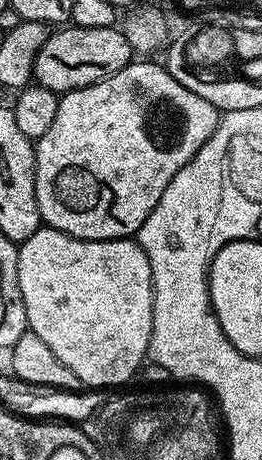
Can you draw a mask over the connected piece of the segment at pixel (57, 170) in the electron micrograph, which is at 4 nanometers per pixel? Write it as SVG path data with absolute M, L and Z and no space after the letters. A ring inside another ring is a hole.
M134 60L128 66L124 66L119 72L115 72L109 78L99 80L87 88L78 90L69 90L67 93L60 95L59 108L55 111L55 121L51 123L51 128L43 137L36 139L35 153L37 163L35 164L35 200L39 204L41 221L48 229L58 230L64 234L70 234L73 238L82 238L88 242L106 242L112 238L132 239L143 228L143 220L151 216L155 204L159 204L159 196L163 196L163 191L167 189L167 184L207 144L207 140L215 132L219 121L219 111L217 107L211 105L203 96L195 96L175 76L169 74L164 65L156 66L153 60Z

